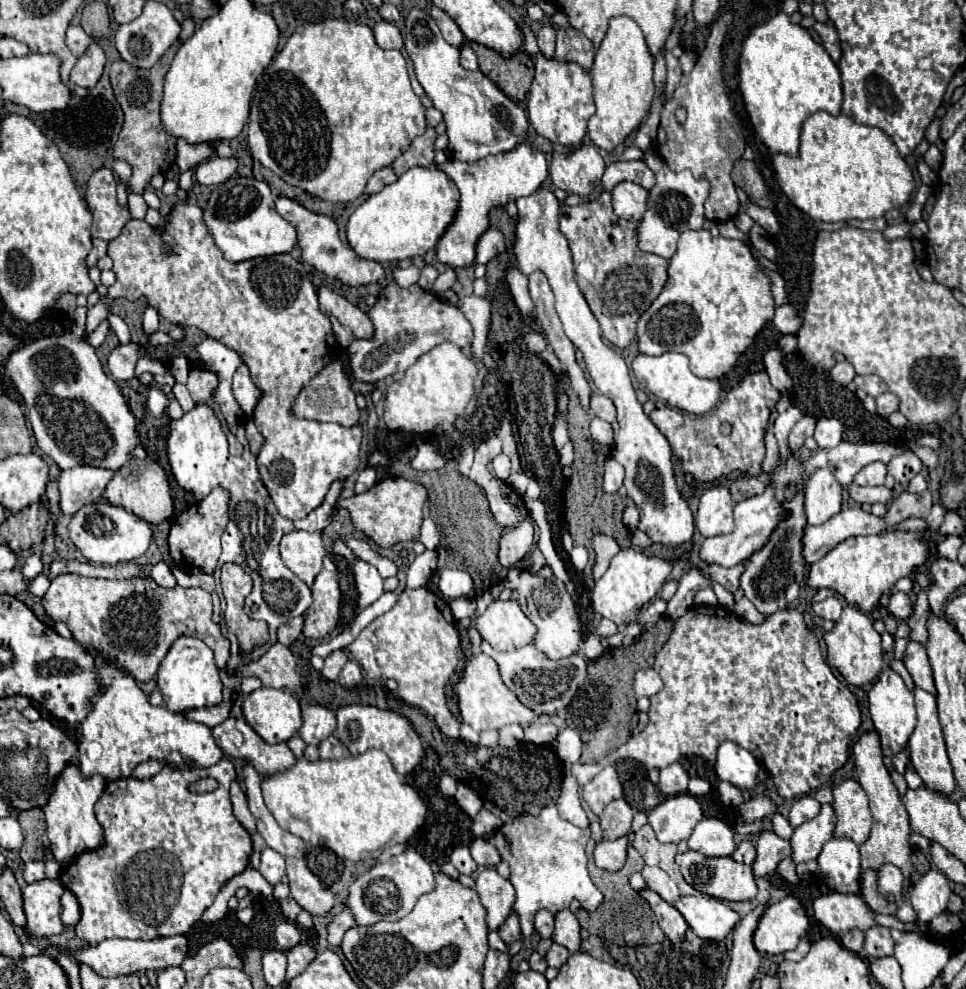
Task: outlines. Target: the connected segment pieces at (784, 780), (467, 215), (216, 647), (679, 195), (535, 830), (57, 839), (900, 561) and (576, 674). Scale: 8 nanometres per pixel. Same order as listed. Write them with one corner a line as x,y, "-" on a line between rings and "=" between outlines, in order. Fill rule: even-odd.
693,607
693,609
689,609
687,615
683,615
683,617
679,617
675,621
673,633
667,639
667,643
661,647
661,651
657,653
653,669
661,675
663,689
659,693
655,693
653,697
649,697
651,709
649,709
649,723
647,723
647,727
639,735
633,735
631,741
627,741
621,747
617,747
611,753
607,753
607,757
603,757
599,763
593,763
593,765
569,763
567,765
567,773
571,773
577,779
579,785
585,785
605,765
613,765
617,759
633,759
633,761
641,763
645,769
663,769
663,767
667,767
667,765
671,765
671,763
675,763
675,761
683,758
683,755
699,755
699,757
705,757
707,761
713,763
715,761
717,745
723,739
735,739
735,743
739,743
741,747
745,747
747,751
751,751
755,755
755,759
765,767
765,771
769,771
771,779
777,785
777,793
781,797
789,797
791,799
791,797
807,795
807,793
819,789
839,767
845,765
847,755
849,755
849,741
851,741
851,737
857,733
857,729
861,725
861,713
859,713
859,705
857,705
855,695
841,681
837,681
837,677
833,675
833,671
829,669
829,665
823,661
817,637
805,627
803,615
797,613
797,611
791,611
791,609
777,611
775,615
769,615
765,619
765,623
761,623
761,625
751,625
751,623
741,621
733,613
725,613
725,607
=
521,143
515,147
515,151
503,153
503,155
491,155
477,163
463,163
463,161
447,161
443,163
443,171
451,175
455,185
461,193
459,211
455,215
455,223
447,229
443,239
437,247
437,257
441,263
451,267
467,267
475,261
475,241
479,235
489,227
487,213
493,207
503,207
509,201
515,201
517,197
535,193
541,183
547,179
547,159
541,151
529,147
527,143
=
63,573
51,581
51,587
43,595
41,603
43,603
43,609
47,611
47,615
53,621
63,621
73,631
73,635
79,643
83,643
87,647
101,649
105,655
115,657
121,667
129,669
131,675
135,675
137,681
153,679
167,649
181,635
191,635
191,637
205,641
213,649
219,669
227,673
227,665
229,665
229,657
231,657
231,645
229,645
229,639
225,639
221,635
219,625
213,623
213,619
211,619
211,595
203,589
185,589
179,585
175,589
163,589
153,579
145,579
145,577
133,577
133,579
125,579
125,581
109,581
109,579
81,577
75,573
=
645,151
643,153
643,163
653,169
657,183
649,191
649,203
647,203
647,215
639,223
639,249
647,253
661,255
665,259
671,259
677,249
677,239
683,231
687,229
701,229
705,215
703,215
703,203
709,197
709,181
705,175
695,179
691,171
681,171
673,173
667,169
663,159
655,151
=
549,805
541,815
521,815
513,823
505,823
491,843
499,849
501,857
511,867
511,883
517,891
515,911
521,917
523,935
533,933
533,919
539,909
549,909
553,913
567,909
569,901
579,899
583,887
591,883
587,873
585,843
591,837
589,829
579,829
559,817
555,805
=
69,761
65,769
57,775
55,789
49,795
49,801
43,805
43,812
46,817
47,834
51,851
57,863
67,865
75,855
95,849
103,841
103,829
95,819
93,805
103,793
103,777
101,775
91,775
83,777
79,765
=
889,531
885,535
849,537
831,549
823,559
811,565
809,585
815,589
827,587
841,593
847,603
857,605
863,611
873,611
879,605
879,595
889,591
897,579
911,575
927,559
927,543
919,541
919,533
=
487,641
481,643
481,649
485,655
493,657
495,663
499,665
503,683
519,697
519,701
527,707
531,707
535,713
539,715
553,715
559,709
565,709
569,705
569,701
573,699
575,691
581,687
581,683
585,681
585,657
579,655
571,655
567,659
561,661
551,661
547,659
547,655
543,655
541,651
537,651
533,645
525,645
517,651
507,651
507,653
499,653
495,651
-
527,669
539,671
539,673
527,673

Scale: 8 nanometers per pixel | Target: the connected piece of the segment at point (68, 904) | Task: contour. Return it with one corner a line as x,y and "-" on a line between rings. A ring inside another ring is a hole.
75,895
61,897
61,921
63,925
71,925
71,927
79,921
79,903

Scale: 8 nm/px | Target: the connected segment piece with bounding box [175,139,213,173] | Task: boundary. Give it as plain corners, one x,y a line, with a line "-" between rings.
179,139
177,141
177,159
175,163
179,165
181,173
193,165
199,165
201,161
205,161
207,157
211,157
213,149
207,147
205,143
197,143
197,145
191,145
187,143
185,139

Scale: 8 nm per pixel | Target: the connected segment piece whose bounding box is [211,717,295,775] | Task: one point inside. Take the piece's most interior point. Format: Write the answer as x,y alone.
235,738

